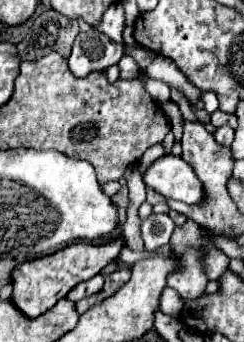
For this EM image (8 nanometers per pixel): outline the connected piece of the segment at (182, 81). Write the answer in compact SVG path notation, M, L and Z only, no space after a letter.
M158 55L158 57L154 59L154 63L146 67L146 73L148 73L152 79L160 79L160 81L164 81L166 85L182 91L190 103L196 103L196 101L200 101L200 97L202 97L202 91L188 81L188 77L174 65L174 61L170 61L170 59L162 57L162 55Z

